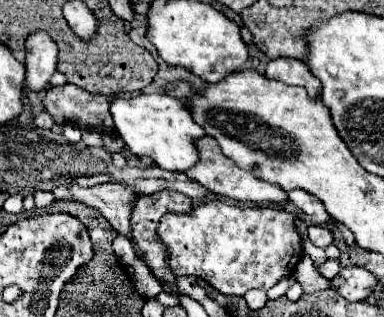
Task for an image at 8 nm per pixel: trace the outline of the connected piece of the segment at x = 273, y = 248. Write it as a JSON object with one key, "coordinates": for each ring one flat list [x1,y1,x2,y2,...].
{"coordinates":[[203,201,187,215,165,215,157,233,167,245,173,273,201,277,223,295,245,295,249,289,267,291,279,279,293,275,303,257,293,221,295,215,279,205]]}

